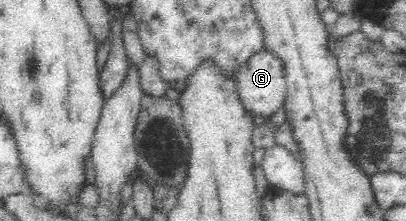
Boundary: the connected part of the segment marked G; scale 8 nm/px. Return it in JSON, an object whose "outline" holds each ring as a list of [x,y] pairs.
{"outline":[[[268,51],[252,55],[237,72],[236,91],[250,115],[270,118],[282,109],[287,91],[282,63]]]}

